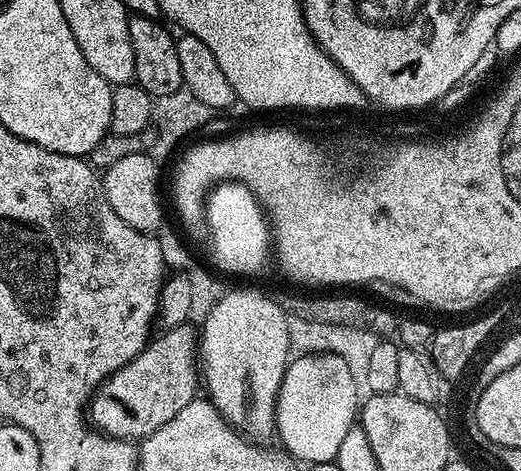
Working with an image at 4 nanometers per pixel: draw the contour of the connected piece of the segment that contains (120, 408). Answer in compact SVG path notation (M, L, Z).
M192 325L170 327L96 388L90 400L90 423L114 439L143 441L170 417L178 417L198 391L198 331Z

